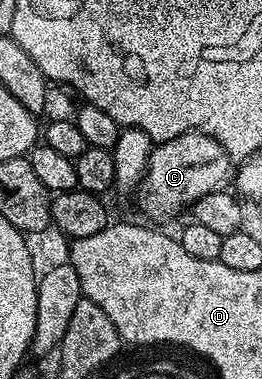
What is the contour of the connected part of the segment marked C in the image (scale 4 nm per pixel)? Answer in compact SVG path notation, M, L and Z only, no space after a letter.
M190 131L152 146L141 184L143 211L151 219L167 219L178 211L186 212L198 199L214 196L226 179L228 182L232 171L233 160L225 148L200 131Z

